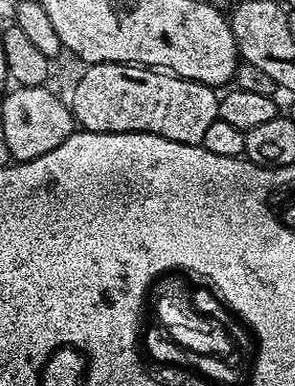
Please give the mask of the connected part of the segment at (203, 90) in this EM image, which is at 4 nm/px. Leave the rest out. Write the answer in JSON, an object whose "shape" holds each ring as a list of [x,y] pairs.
{"shape":[[[102,63],[89,65],[83,71],[85,73],[77,79],[72,89],[70,108],[75,124],[89,133],[149,133],[174,143],[198,145],[210,123],[218,119],[220,98],[211,85],[187,81],[184,77],[142,65]]]}

